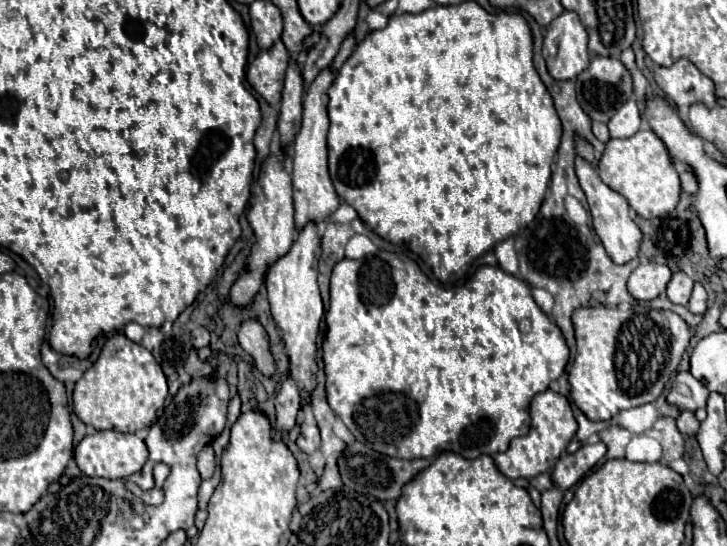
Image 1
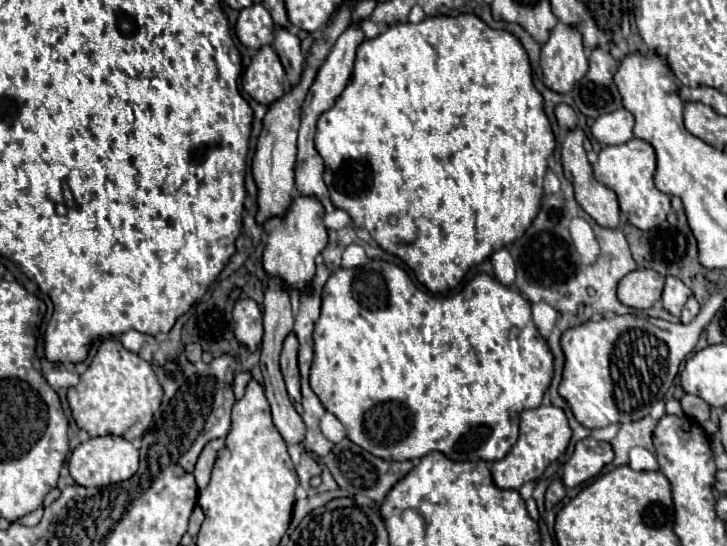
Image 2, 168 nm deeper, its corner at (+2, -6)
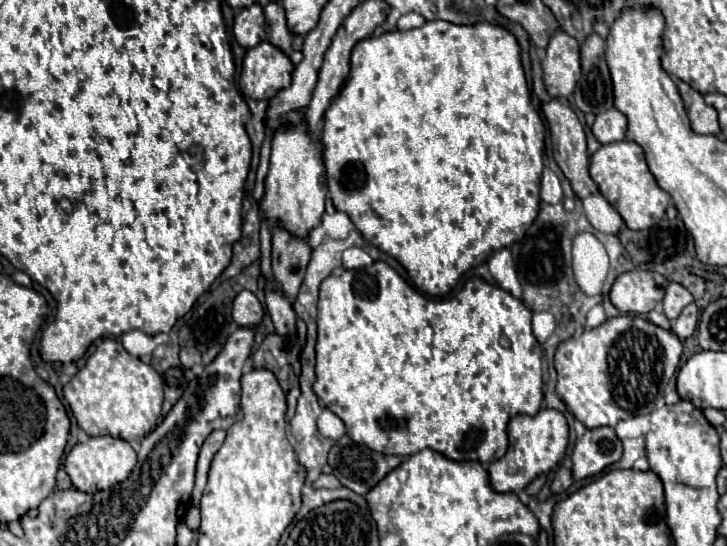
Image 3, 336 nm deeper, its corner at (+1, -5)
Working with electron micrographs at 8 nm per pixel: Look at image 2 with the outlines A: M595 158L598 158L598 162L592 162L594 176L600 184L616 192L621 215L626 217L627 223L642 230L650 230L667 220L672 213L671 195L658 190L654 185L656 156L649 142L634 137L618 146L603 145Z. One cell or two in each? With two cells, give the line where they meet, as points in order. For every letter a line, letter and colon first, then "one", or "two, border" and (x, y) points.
A: one

